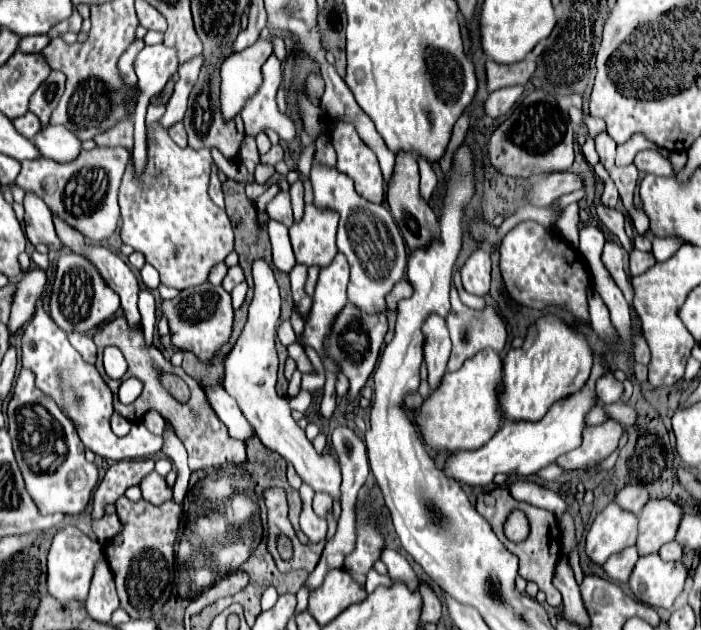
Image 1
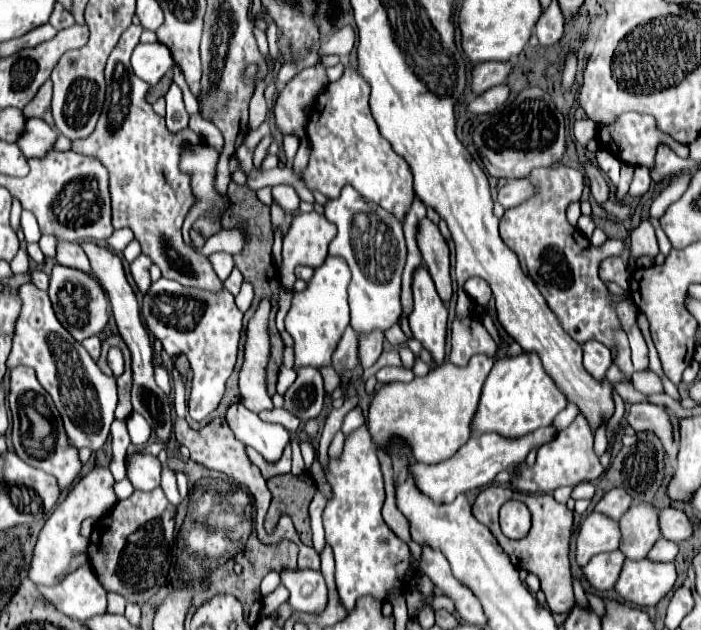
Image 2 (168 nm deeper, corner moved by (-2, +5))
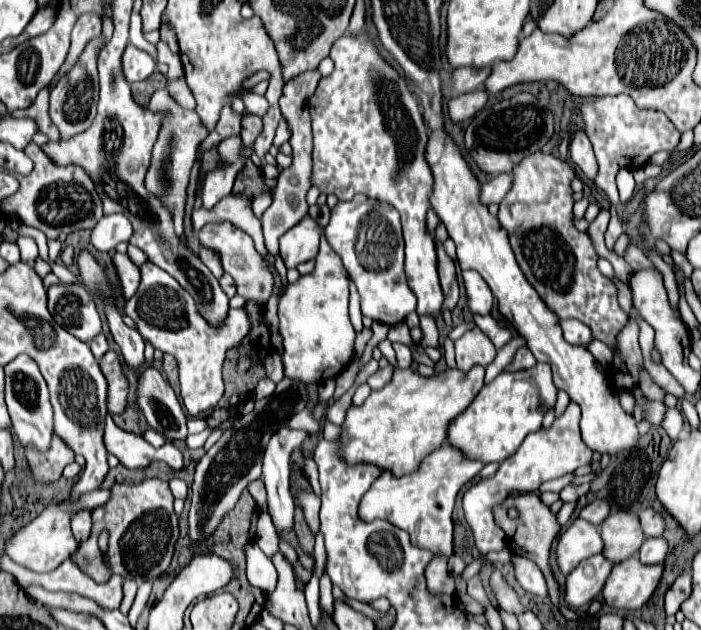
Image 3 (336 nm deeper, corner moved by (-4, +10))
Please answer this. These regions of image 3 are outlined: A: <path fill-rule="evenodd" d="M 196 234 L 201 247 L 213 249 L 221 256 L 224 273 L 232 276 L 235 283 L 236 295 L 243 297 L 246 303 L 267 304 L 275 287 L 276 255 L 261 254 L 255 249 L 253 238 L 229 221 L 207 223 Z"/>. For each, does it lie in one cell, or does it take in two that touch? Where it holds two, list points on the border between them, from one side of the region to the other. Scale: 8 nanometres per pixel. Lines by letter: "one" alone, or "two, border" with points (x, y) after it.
A: one

